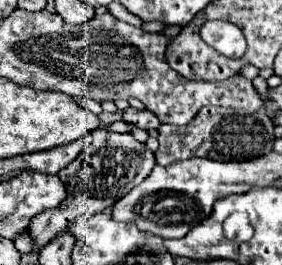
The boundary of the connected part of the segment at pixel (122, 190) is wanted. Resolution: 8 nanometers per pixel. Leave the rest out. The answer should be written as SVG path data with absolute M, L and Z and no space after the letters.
M96 129L90 135L90 143L84 147L84 151L58 173L68 191L66 201L62 201L60 207L48 209L46 213L34 217L34 225L30 225L30 237L38 243L38 247L44 247L54 237L62 235L78 217L92 217L110 209L128 191L142 183L152 173L154 165L154 153L144 143L138 143L134 135Z

